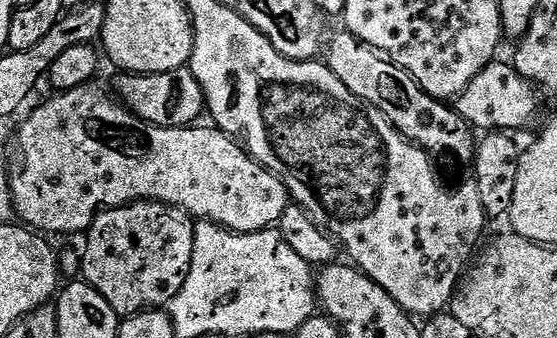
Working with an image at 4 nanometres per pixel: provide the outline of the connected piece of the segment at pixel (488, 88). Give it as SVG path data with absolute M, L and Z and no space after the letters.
M501 61L490 62L455 100L455 109L460 117L481 132L515 132L530 122L539 106L536 87L510 63Z

